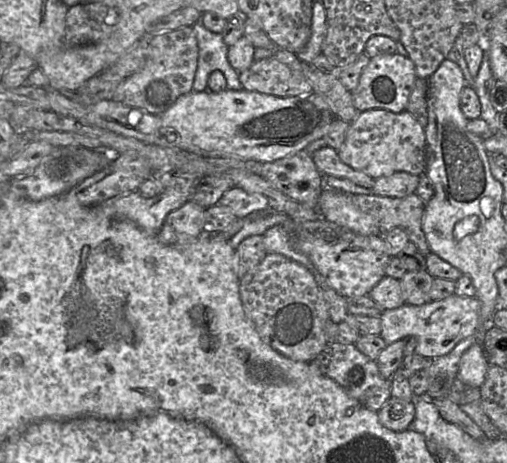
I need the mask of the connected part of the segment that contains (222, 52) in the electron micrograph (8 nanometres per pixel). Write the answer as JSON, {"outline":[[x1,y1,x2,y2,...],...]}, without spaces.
{"outline":[[201,22,193,25,199,49,198,67,194,78,193,90,202,92,208,89,208,79,214,71,220,71,226,78,230,90,244,89,239,73,230,65,228,60,229,47,221,33,208,30]]}

